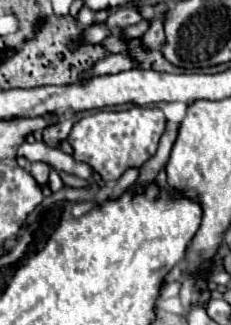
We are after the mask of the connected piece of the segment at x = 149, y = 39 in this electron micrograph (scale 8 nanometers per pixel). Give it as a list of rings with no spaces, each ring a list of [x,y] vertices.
[[[154,18],[148,32],[142,36],[142,42],[146,48],[160,48],[164,44],[164,18]]]

